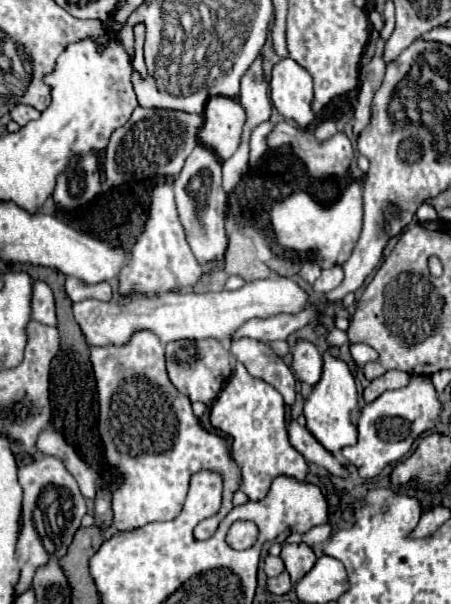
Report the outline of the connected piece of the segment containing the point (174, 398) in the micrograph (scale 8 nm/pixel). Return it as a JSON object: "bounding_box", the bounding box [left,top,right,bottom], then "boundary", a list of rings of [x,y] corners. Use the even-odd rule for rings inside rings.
{"bounding_box":[89,331,241,539],"boundary":[[[135,331],[135,335],[131,335],[131,343],[125,343],[123,347],[91,347],[89,359],[99,391],[99,433],[105,445],[105,459],[123,473],[123,483],[113,495],[115,527],[119,531],[131,531],[151,521],[175,519],[181,513],[191,475],[205,469],[223,475],[221,509],[201,525],[205,539],[209,539],[233,507],[231,495],[241,485],[241,473],[229,457],[225,439],[215,431],[201,427],[199,419],[195,419],[191,411],[189,399],[167,379],[165,345],[159,343],[159,337],[151,335],[151,331]],[[149,413],[153,419],[149,419]],[[157,413],[161,415],[163,439],[159,439],[157,431]],[[141,445],[165,445],[165,449],[137,449]]]}

